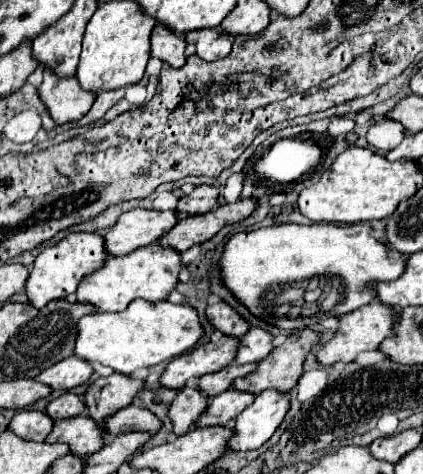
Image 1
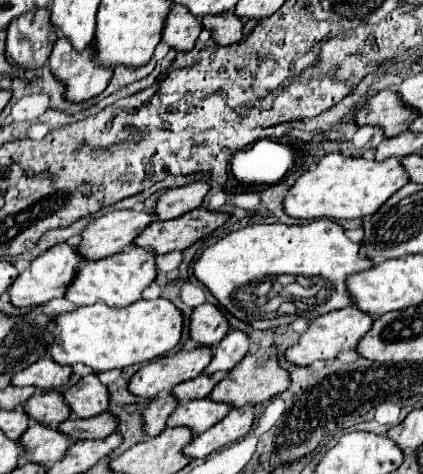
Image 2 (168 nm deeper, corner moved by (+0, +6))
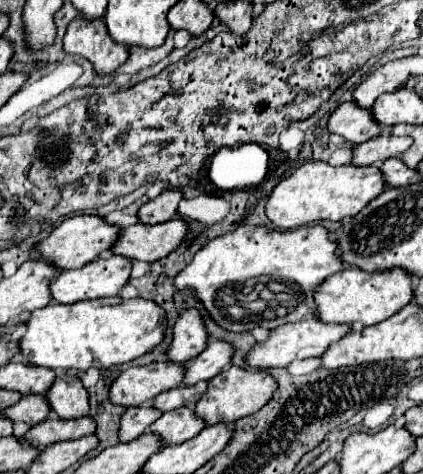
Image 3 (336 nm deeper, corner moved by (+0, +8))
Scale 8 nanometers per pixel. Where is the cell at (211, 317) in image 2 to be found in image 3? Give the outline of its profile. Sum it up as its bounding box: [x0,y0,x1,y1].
[167,308,207,364]

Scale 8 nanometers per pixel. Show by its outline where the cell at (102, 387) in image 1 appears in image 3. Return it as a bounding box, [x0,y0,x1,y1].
[45,376,89,418]

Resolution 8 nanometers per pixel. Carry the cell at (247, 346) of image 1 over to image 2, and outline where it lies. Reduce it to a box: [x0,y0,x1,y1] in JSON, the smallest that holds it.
[205,330,251,374]

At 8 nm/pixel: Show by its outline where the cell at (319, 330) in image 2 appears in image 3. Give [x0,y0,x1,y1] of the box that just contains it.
[245,316,351,368]

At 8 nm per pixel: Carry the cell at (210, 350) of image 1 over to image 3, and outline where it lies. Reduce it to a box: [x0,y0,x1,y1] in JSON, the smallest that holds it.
[109,364,185,406]

